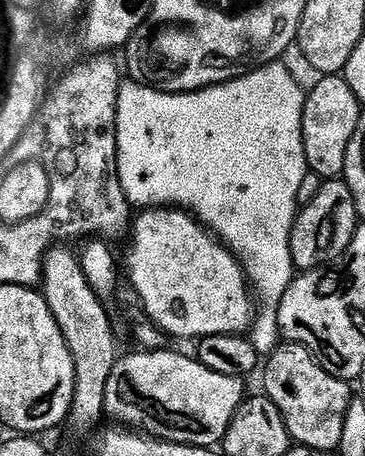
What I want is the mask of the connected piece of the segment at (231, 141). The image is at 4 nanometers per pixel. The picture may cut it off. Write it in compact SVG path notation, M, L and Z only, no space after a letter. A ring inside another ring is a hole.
M283 63L263 65L260 69L252 69L241 77L233 78L232 81L222 81L220 85L211 85L208 89L199 89L195 93L163 93L146 83L135 81L124 80L120 84L117 99L117 167L121 187L128 201L135 207L182 207L195 214L210 230L225 239L226 244L240 258L252 257L255 260L254 284L256 281L267 300L278 303L297 276L295 260L291 254L291 233L295 229L295 221L301 208L299 192L303 189L303 180L309 177L303 142L303 108L307 102L305 89L295 82L294 75Z

